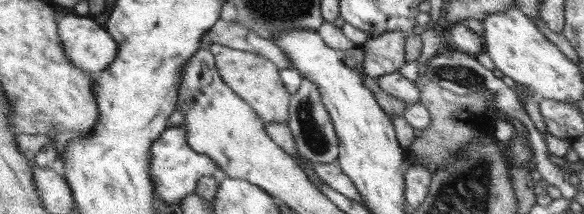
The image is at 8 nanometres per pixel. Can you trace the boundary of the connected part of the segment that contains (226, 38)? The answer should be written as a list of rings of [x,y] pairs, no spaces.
[[[220,18],[213,27],[204,33],[200,41],[206,49],[213,43],[229,46],[231,49],[241,49],[246,52],[261,54],[269,58],[277,67],[293,68],[284,50],[269,38],[261,37],[253,31],[243,28],[240,23],[226,21]]]

